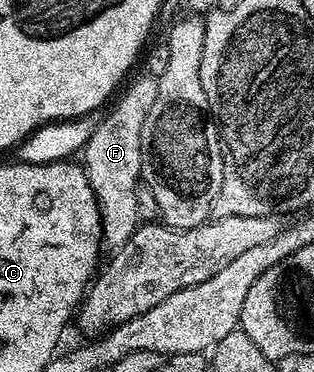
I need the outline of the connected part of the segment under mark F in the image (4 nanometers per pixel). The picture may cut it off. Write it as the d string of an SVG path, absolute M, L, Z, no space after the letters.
M155 77L140 78L137 82L127 83L128 91L121 93L115 99L116 107L105 113L97 130L93 132L82 149L82 165L84 174L88 178L90 188L96 197L96 203L100 205L100 228L102 242L105 247L119 248L130 240L130 236L136 231L138 225L137 201L134 200L134 192L142 179L140 177L140 137L142 136L142 124L146 124L146 116L150 113L150 107L154 104L154 96L158 96L158 81Z

